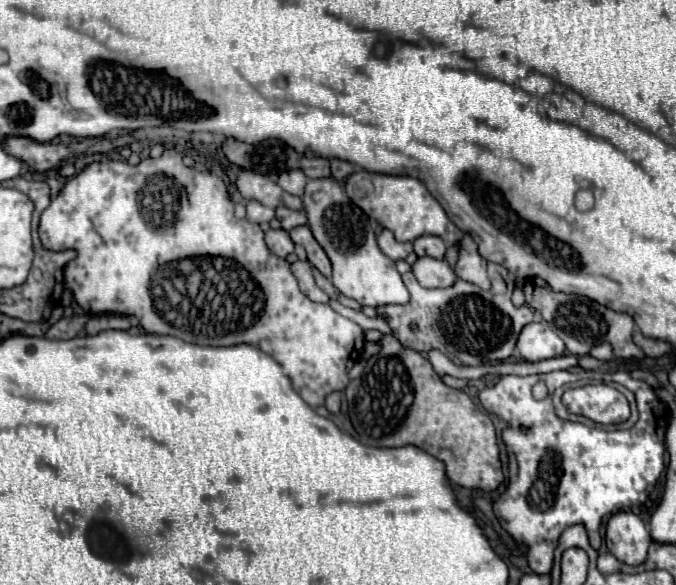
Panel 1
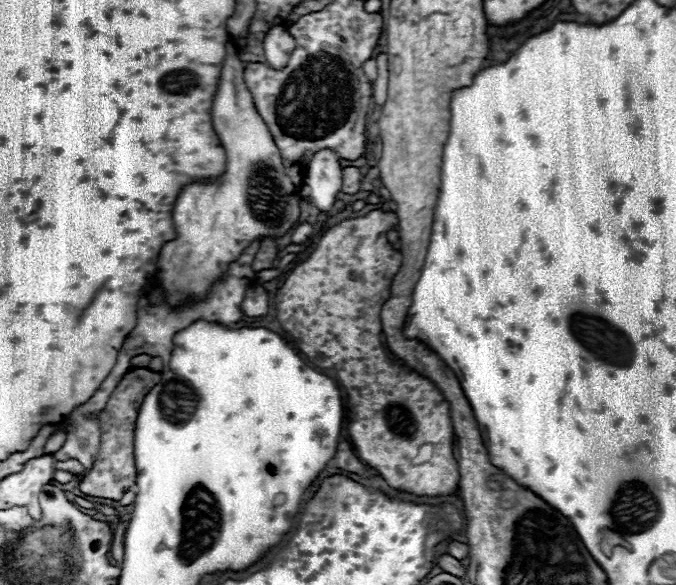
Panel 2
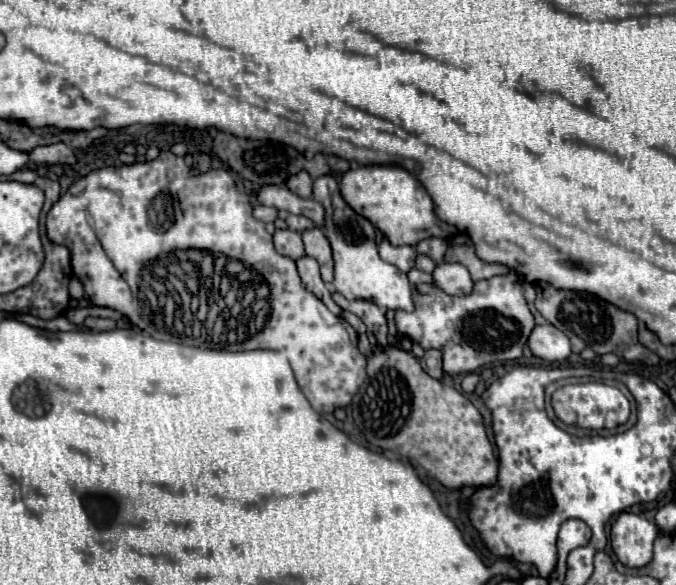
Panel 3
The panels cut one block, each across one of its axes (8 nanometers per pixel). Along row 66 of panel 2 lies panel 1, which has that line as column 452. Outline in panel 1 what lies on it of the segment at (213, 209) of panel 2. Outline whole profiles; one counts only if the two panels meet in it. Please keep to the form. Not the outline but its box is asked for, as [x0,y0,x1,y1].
[346,170,464,246]

